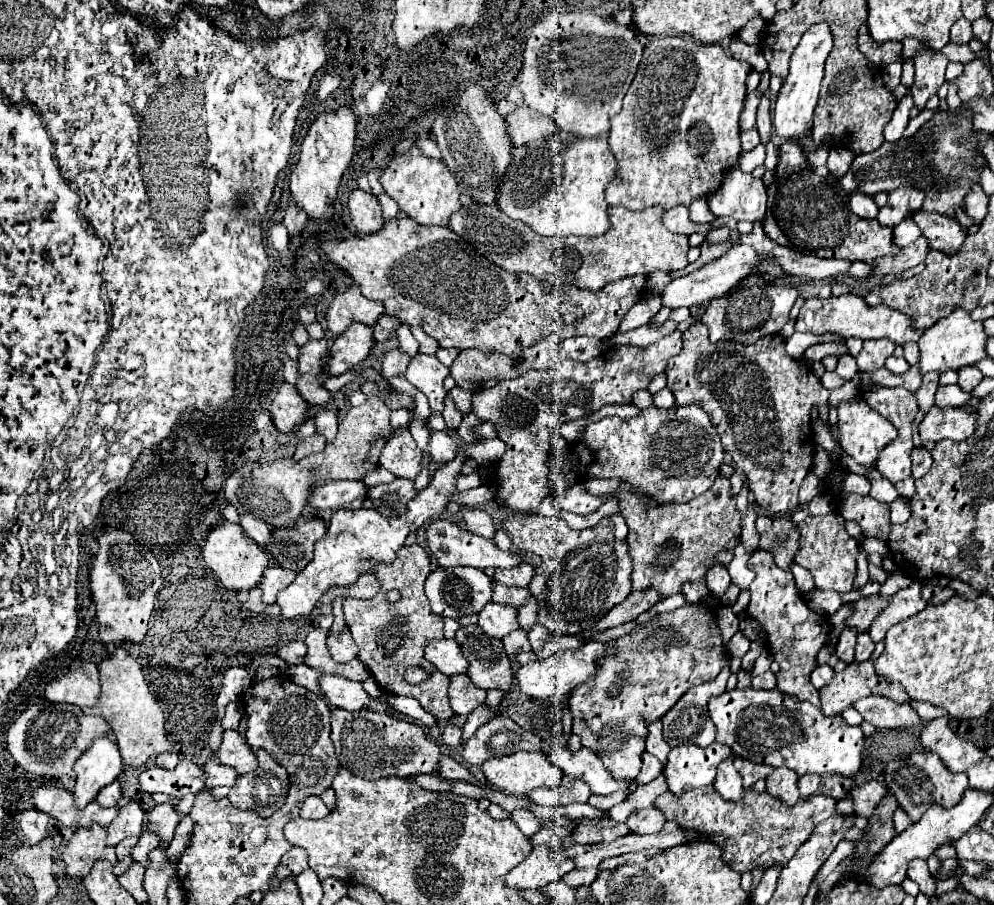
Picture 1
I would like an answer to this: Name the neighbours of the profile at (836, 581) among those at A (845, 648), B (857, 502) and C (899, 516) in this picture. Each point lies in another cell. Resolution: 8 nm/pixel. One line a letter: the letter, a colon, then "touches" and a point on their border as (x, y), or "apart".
A: apart
B: touches (840, 514)
C: apart

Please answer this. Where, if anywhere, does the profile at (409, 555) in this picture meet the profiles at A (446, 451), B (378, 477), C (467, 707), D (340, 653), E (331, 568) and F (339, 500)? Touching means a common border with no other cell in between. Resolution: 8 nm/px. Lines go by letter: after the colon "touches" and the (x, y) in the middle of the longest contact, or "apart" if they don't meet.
A: apart
B: apart
C: touches (448, 697)
D: touches (354, 641)
E: touches (387, 562)
F: apart

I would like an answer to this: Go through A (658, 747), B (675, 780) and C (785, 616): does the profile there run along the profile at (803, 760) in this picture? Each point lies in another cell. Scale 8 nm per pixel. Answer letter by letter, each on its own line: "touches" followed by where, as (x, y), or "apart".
A: apart
B: touches (727, 746)
C: touches (797, 697)

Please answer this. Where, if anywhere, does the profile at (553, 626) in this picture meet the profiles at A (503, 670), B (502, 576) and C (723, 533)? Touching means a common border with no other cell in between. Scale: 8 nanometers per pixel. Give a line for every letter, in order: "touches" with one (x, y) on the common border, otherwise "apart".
A: apart
B: touches (531, 578)
C: touches (632, 563)

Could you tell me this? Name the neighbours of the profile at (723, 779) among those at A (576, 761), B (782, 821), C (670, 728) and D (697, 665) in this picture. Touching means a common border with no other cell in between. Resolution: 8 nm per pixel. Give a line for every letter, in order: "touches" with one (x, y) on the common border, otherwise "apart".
A: apart
B: touches (725, 799)
C: apart
D: apart

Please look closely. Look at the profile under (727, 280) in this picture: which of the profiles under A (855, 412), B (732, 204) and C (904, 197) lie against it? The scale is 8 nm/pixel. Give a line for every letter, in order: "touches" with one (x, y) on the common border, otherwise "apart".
A: apart
B: apart
C: apart

